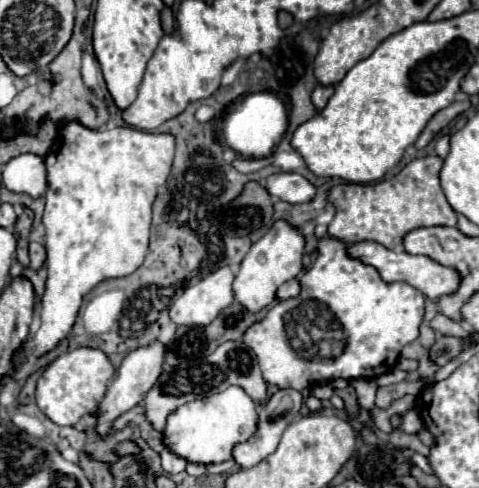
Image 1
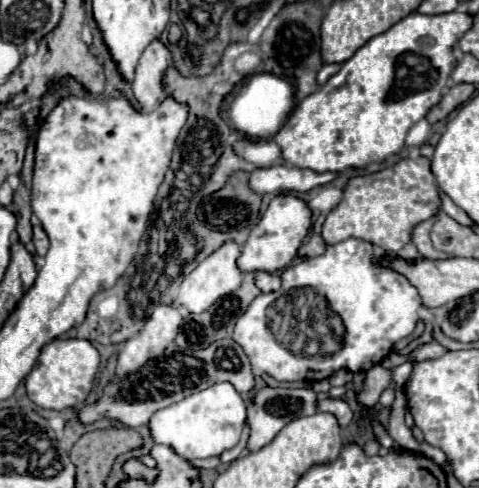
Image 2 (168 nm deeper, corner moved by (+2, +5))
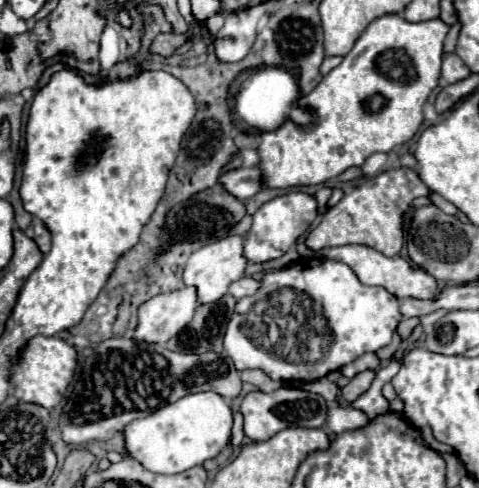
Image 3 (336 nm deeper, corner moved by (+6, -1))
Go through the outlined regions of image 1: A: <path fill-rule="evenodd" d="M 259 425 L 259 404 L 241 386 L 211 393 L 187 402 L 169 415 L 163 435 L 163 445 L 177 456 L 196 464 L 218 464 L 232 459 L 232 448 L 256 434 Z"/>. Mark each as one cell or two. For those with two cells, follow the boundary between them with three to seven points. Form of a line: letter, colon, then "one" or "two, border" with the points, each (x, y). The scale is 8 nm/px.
A: one

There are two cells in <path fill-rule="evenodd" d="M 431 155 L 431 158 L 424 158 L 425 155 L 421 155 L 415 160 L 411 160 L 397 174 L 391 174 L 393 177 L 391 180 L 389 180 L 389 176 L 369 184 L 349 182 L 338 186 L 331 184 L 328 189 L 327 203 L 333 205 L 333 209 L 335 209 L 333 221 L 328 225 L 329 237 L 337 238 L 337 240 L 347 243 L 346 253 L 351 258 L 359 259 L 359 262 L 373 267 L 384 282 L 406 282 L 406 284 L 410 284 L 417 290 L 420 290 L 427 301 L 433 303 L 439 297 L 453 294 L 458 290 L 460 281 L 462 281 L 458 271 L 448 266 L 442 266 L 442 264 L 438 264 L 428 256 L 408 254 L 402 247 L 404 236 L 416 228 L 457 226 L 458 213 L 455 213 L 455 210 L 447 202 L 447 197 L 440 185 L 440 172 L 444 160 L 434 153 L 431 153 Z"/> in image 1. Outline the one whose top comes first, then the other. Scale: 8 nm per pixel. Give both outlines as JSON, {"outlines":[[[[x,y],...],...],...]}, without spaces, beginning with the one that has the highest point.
{"outlines":[[[[431,153],[431,158],[421,155],[399,171],[384,179],[369,184],[331,184],[327,203],[333,205],[335,214],[328,225],[329,237],[343,243],[372,241],[389,250],[402,249],[404,236],[411,230],[430,226],[457,226],[455,210],[451,208],[440,185],[440,172],[444,160]]],[[[362,241],[348,244],[346,253],[353,259],[359,259],[359,262],[371,266],[377,270],[381,279],[387,283],[406,282],[420,290],[427,301],[433,303],[439,297],[453,294],[458,290],[461,277],[455,269],[442,266],[428,256],[408,254],[404,248],[400,250],[389,250],[378,242]]]]}

